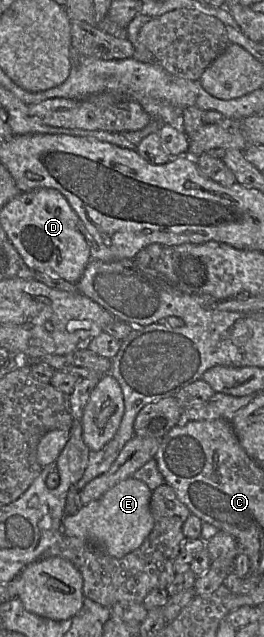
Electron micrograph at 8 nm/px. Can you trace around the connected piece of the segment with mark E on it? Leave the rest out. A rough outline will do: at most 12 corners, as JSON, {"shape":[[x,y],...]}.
{"shape":[[120,481],[75,514],[63,534],[114,558],[153,529],[149,487]]}

